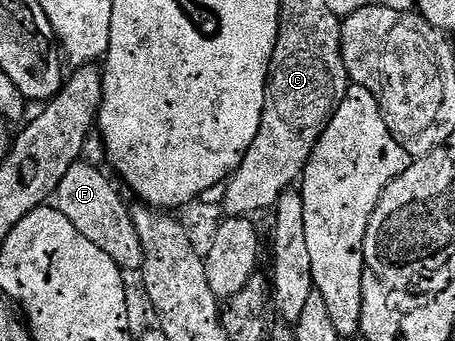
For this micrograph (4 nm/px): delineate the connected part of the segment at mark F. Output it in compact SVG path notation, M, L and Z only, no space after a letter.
M79 162L64 174L56 193L56 207L88 238L116 262L123 273L137 273L144 262L144 246L140 246L140 234L136 234L136 226L130 217L131 205L122 201L120 193L114 189L114 184L94 164Z

